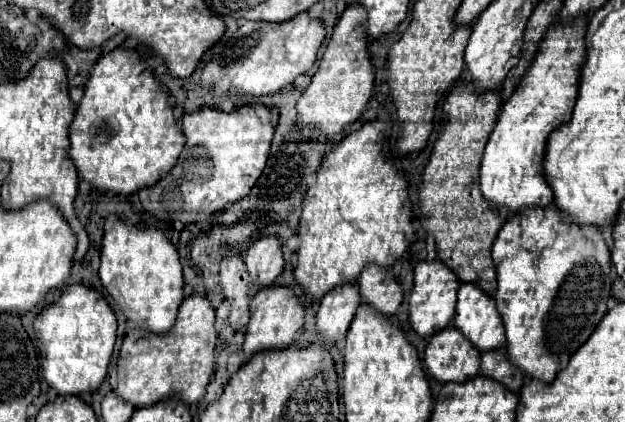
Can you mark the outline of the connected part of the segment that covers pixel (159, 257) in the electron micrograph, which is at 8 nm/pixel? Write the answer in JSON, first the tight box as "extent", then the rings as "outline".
{"extent":[99,216,183,334],"outline":[[[111,216],[105,224],[105,242],[101,244],[101,268],[99,278],[115,306],[123,312],[123,316],[141,330],[151,330],[153,334],[167,334],[175,324],[179,304],[183,300],[183,272],[177,248],[163,236],[163,232],[155,228],[139,228],[121,222]]]}

